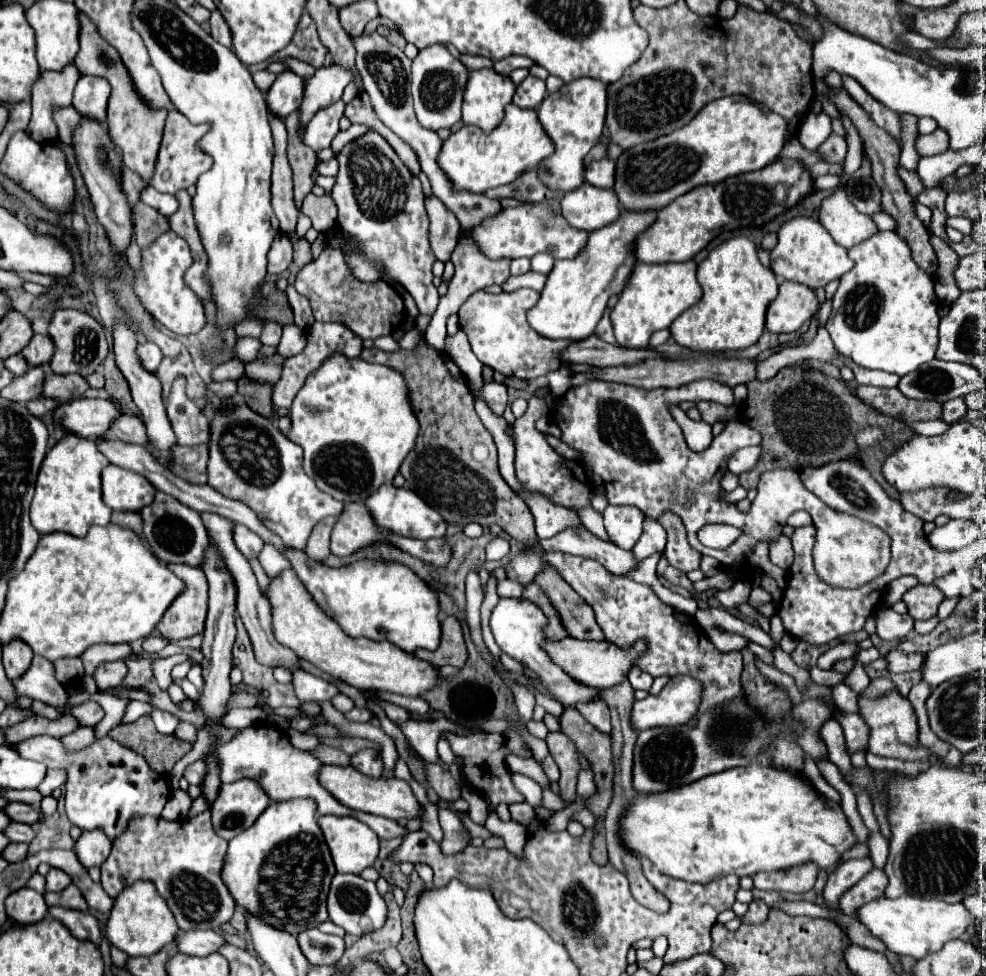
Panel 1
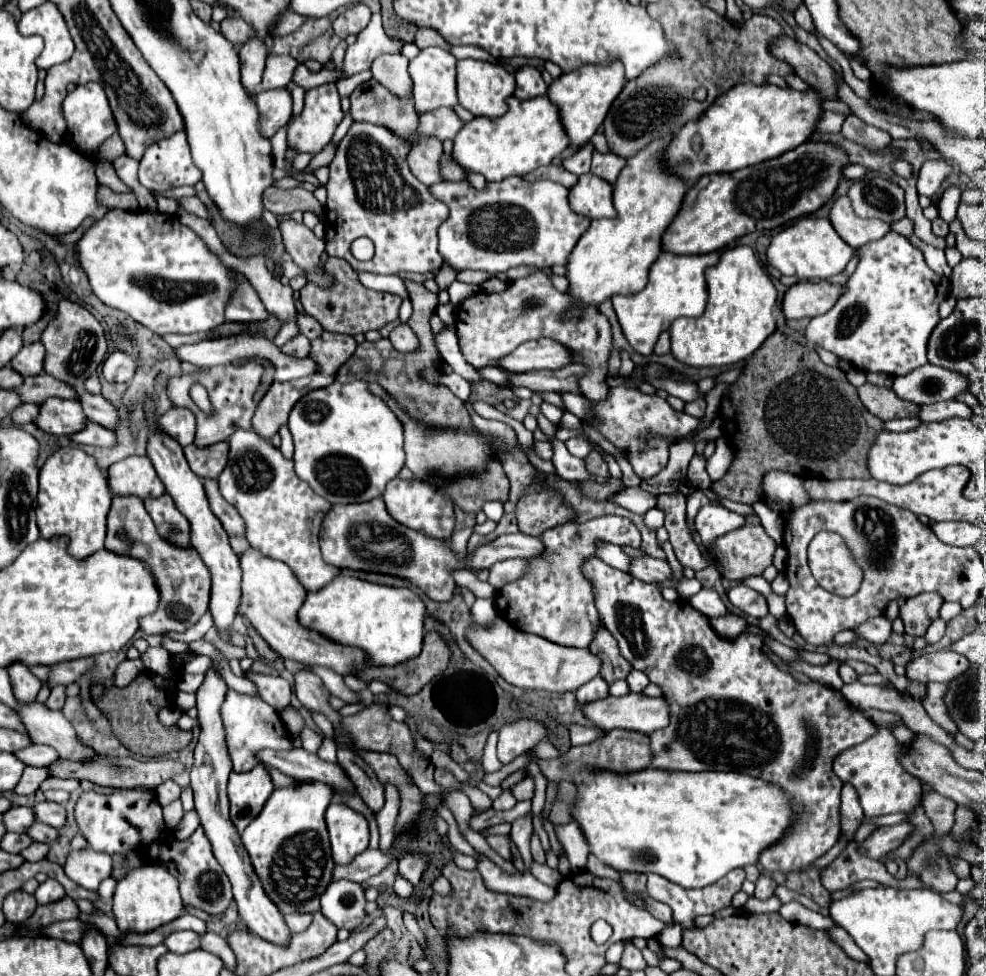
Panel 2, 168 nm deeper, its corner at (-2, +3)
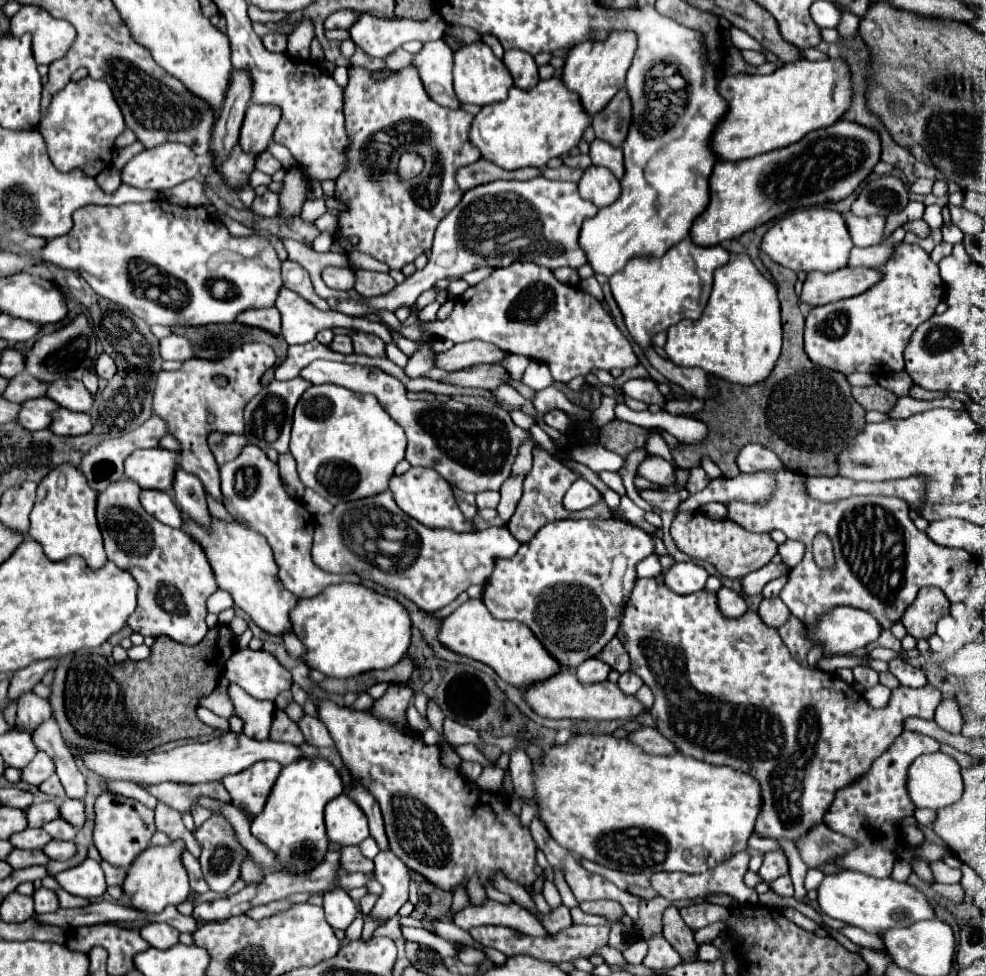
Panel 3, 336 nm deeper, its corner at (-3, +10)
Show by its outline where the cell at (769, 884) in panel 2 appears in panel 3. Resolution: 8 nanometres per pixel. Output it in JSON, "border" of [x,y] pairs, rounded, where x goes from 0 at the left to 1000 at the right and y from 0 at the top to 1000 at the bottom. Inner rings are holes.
{"border":[[[792,869],[784,871],[784,873],[776,873],[770,895],[774,898],[776,904],[784,904],[786,900],[790,900],[794,895],[800,895],[800,883],[798,883],[796,873]]]}

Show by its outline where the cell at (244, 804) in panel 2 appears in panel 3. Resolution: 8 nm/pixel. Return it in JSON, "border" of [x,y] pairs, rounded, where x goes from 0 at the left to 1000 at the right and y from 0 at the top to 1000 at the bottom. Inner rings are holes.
{"border":[[[267,779],[259,781],[259,785],[253,785],[251,789],[244,789],[242,793],[226,797],[224,801],[234,814],[236,826],[261,836],[267,830],[285,787],[287,785],[283,785],[283,781]]]}

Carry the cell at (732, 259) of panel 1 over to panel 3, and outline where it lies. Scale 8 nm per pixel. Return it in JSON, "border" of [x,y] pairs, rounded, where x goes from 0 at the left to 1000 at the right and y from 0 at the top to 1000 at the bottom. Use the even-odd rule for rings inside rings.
{"border":[[[758,260],[725,277],[721,305],[709,328],[693,328],[676,338],[674,363],[687,375],[709,375],[743,393],[774,391],[792,363],[792,324],[788,295],[768,279]]]}

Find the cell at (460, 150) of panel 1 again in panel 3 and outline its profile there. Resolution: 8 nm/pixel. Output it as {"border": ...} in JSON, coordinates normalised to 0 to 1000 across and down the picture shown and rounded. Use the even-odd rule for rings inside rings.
{"border":[[[563,76],[539,92],[518,90],[514,102],[490,109],[478,129],[478,145],[488,154],[492,164],[502,166],[512,174],[532,170],[551,172],[559,162],[585,152],[593,131],[599,129],[599,117],[593,115],[587,96],[577,92],[569,78]]]}

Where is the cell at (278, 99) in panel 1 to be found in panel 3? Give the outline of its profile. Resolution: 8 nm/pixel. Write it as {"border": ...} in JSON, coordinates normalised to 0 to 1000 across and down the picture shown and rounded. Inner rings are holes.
{"border":[[[253,109],[248,115],[248,123],[244,129],[242,150],[246,156],[265,158],[277,145],[277,135],[285,117],[279,109]]]}

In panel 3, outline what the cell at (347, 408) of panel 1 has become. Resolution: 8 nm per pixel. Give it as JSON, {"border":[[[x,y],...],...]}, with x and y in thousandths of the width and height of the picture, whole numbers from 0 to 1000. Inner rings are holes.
{"border":[[[326,393],[309,400],[301,412],[293,463],[301,473],[303,492],[338,518],[392,502],[399,480],[411,467],[411,457],[413,447],[409,439],[376,404]]]}

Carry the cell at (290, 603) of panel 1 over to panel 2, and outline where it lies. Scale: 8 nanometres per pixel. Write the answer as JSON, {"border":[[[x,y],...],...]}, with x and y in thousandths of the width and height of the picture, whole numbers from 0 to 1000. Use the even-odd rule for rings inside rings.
{"border":[[[252,563],[243,571],[245,581],[245,616],[243,616],[243,628],[260,642],[260,647],[268,653],[268,657],[284,669],[288,675],[296,675],[308,681],[325,681],[339,685],[345,692],[357,692],[365,688],[365,681],[373,681],[371,669],[365,665],[355,665],[355,661],[343,661],[341,657],[335,657],[333,653],[327,653],[327,649],[318,649],[304,640],[302,636],[302,624],[308,618],[310,603],[302,599],[298,587],[294,587],[294,581],[290,581],[286,575],[268,571],[260,563]]]}

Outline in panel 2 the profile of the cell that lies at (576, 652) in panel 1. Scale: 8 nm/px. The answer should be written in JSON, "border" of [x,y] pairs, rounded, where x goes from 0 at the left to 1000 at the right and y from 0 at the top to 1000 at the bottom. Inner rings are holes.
{"border":[[[503,634],[499,644],[491,644],[481,638],[481,642],[475,647],[475,655],[515,700],[529,706],[552,706],[560,710],[584,708],[594,698],[604,694],[611,683],[611,675],[598,669],[596,665],[578,665],[562,661],[560,657],[552,657],[546,651],[521,644],[521,640],[509,634]]]}

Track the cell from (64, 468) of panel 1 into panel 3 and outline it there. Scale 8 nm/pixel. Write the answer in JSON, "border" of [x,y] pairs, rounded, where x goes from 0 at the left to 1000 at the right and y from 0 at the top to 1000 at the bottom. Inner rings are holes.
{"border":[[[58,477],[52,482],[38,500],[38,514],[31,525],[29,551],[42,557],[48,572],[54,576],[66,574],[70,570],[82,570],[92,584],[100,584],[109,572],[104,564],[102,543],[96,531],[98,504],[90,500],[84,486],[74,477]]]}

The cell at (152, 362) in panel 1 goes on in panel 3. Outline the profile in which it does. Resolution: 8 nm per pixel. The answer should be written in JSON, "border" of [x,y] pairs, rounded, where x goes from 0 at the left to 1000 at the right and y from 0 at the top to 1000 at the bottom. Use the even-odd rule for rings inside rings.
{"border":[[[102,363],[98,367],[98,371],[96,371],[96,381],[98,381],[100,387],[106,387],[106,389],[115,387],[115,383],[117,383],[117,371],[115,371],[115,367],[111,367],[109,363]]]}

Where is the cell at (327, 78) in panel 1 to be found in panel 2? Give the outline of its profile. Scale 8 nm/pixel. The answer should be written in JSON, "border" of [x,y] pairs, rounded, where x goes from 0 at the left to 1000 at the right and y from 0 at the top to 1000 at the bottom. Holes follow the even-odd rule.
{"border":[[[379,13],[373,28],[363,36],[363,42],[351,50],[347,79],[357,79],[359,75],[375,71],[379,58],[387,54],[402,54],[408,50],[408,44],[396,40],[387,30],[387,15]]]}

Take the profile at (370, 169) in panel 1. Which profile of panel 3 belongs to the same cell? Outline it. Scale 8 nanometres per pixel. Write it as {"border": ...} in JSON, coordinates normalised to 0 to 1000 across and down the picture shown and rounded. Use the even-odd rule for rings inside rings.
{"border":[[[354,68],[352,70],[354,84],[348,92],[348,109],[350,109],[350,123],[352,123],[352,135],[356,137],[356,152],[354,152],[354,172],[342,182],[342,203],[354,211],[352,217],[346,217],[344,230],[346,230],[346,246],[344,250],[350,252],[350,256],[366,256],[370,260],[376,260],[384,268],[392,270],[395,275],[407,277],[411,270],[419,268],[425,260],[431,260],[431,256],[437,256],[441,232],[447,227],[447,223],[461,213],[470,201],[461,186],[461,176],[470,170],[476,170],[486,164],[486,154],[478,150],[478,143],[474,141],[480,117],[455,113],[445,107],[441,107],[425,80],[425,74],[421,68],[411,68],[407,72],[397,72],[397,76],[388,82],[380,82],[372,70],[366,68]],[[411,156],[427,158],[431,164],[431,172],[423,182],[417,184],[405,184],[403,182],[403,166],[405,160]],[[354,242],[362,242],[364,250],[354,250]]]}

